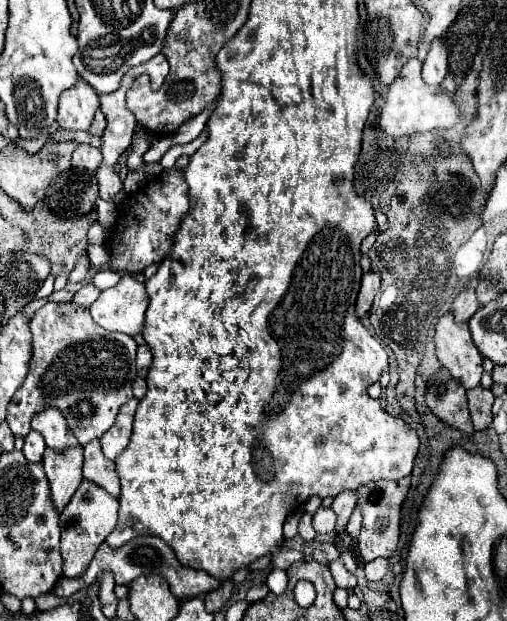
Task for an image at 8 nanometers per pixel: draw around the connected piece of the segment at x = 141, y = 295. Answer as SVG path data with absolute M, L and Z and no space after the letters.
M126 273L114 287L98 295L98 299L90 305L90 315L108 331L138 335L142 331L146 307L148 295L144 283Z

